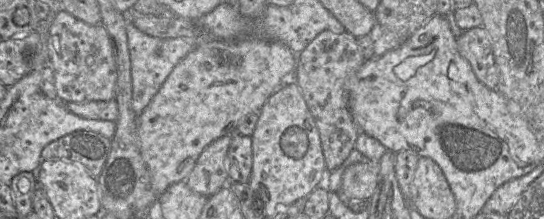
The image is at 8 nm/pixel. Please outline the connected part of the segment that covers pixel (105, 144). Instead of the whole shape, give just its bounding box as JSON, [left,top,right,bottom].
[42,130,111,178]

